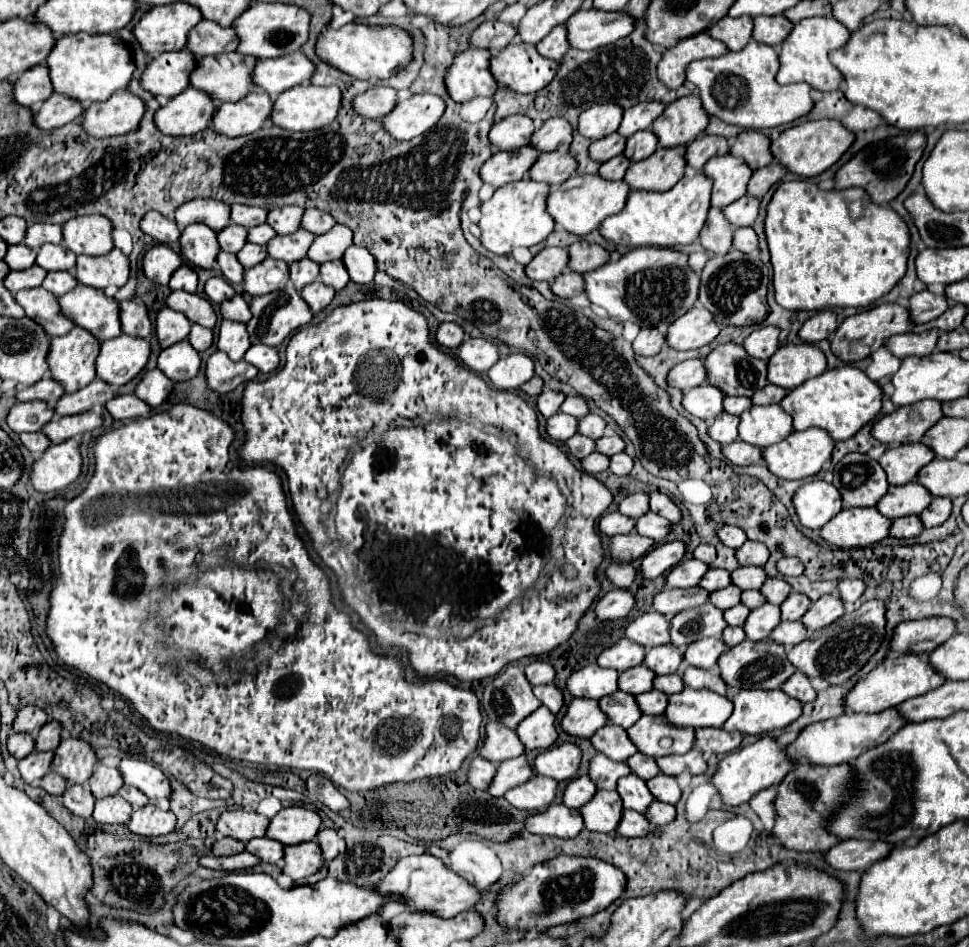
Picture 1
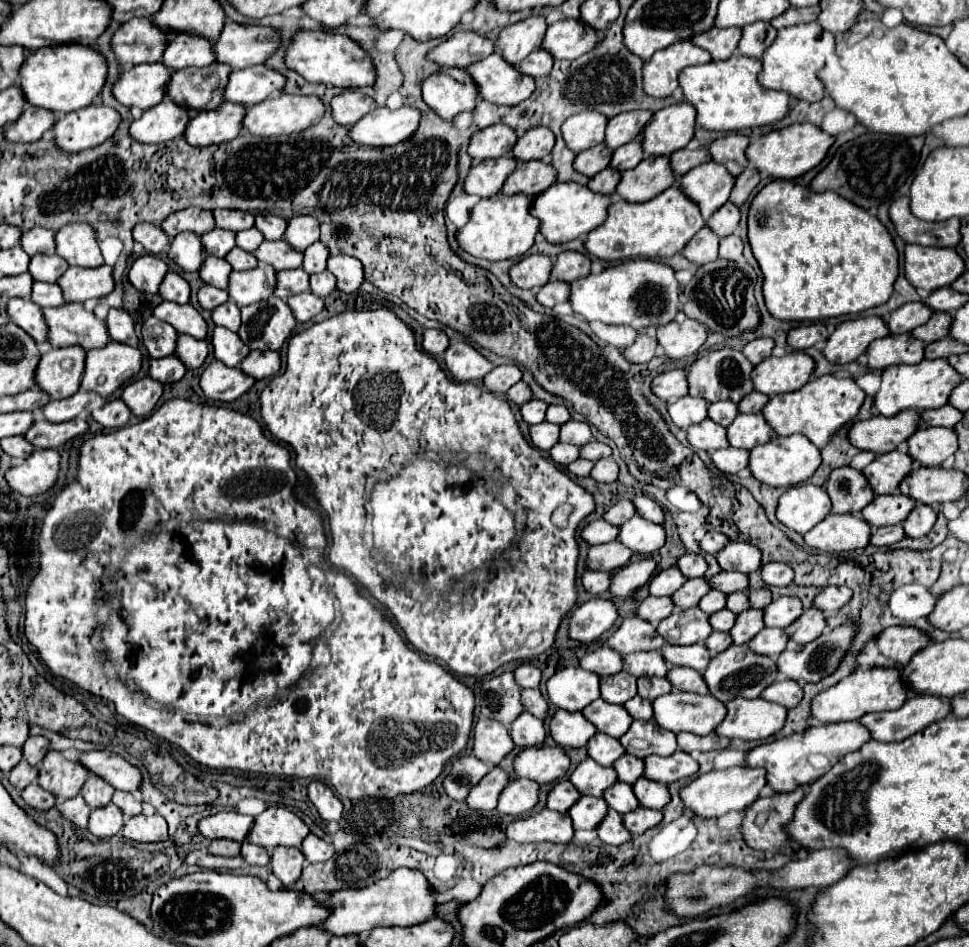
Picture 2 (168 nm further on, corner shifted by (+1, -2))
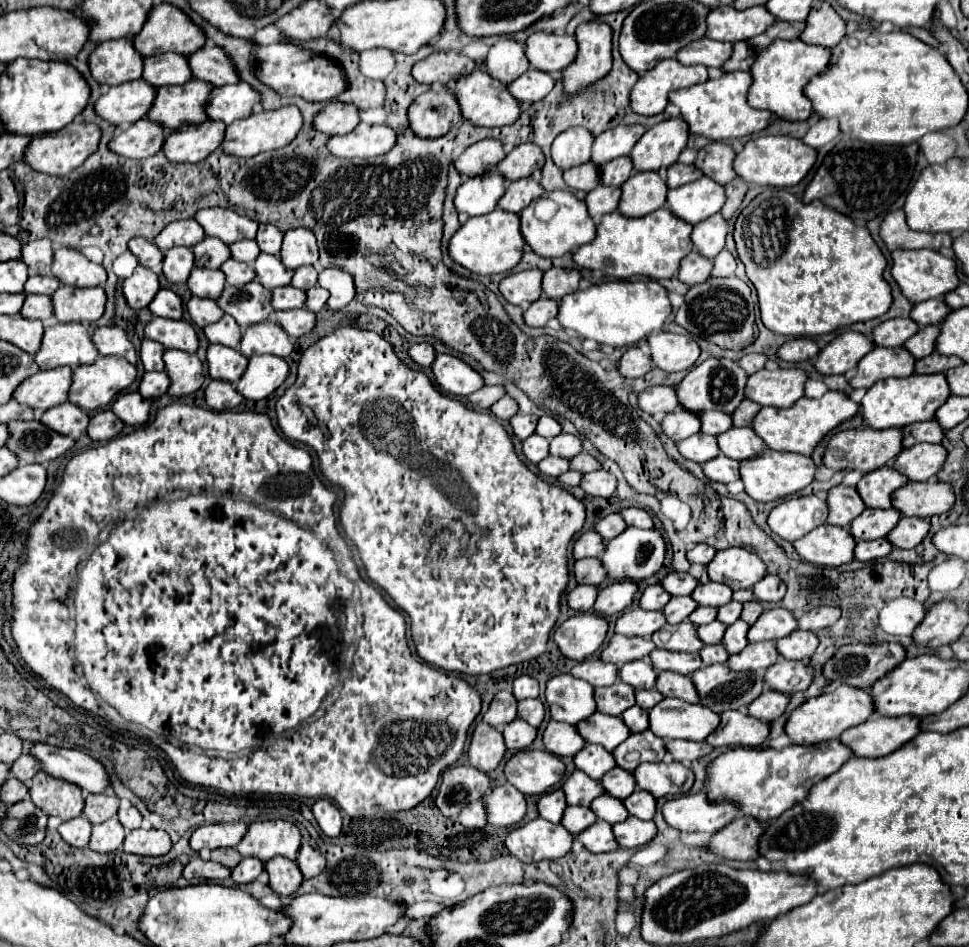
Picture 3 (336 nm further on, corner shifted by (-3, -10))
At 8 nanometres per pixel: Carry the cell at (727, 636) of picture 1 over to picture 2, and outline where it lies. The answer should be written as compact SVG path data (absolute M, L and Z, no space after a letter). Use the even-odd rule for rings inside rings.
M713 632L707 640L705 640L705 646L709 648L709 652L723 652L731 646L731 636L725 634L725 632Z

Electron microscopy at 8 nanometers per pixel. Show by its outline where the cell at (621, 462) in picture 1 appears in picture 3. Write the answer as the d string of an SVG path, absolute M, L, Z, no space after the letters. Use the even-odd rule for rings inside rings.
M597 470L597 472L589 472L583 476L581 480L581 488L589 494L589 496L601 496L601 498L611 498L615 488L617 488L617 478L607 472L607 470Z

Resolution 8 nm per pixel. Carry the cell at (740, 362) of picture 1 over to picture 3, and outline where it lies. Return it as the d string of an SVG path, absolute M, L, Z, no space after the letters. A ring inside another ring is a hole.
M707 358L705 362L689 370L689 374L677 386L677 394L679 394L681 406L687 408L689 412L721 410L725 414L733 414L735 408L745 398L745 382L747 382L747 372L743 372L743 368L739 368L735 360Z

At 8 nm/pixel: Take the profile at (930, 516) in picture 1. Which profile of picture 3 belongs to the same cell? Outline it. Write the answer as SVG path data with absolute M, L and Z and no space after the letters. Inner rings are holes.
M901 518L899 524L895 526L895 530L891 530L887 534L887 540L891 540L891 544L895 548L915 548L929 534L929 528L931 528L929 520Z

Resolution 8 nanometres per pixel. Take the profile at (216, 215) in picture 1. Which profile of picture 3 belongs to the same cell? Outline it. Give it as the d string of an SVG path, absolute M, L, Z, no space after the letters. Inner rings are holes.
M177 220L165 226L159 236L155 238L155 244L161 248L161 252L167 252L173 246L195 246L205 238L205 232L197 220Z

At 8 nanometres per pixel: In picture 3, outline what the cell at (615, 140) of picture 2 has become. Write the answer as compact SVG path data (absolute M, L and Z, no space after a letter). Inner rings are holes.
M619 126L619 128L611 128L603 134L599 134L595 138L595 144L593 144L593 156L591 160L597 164L597 166L603 166L607 162L611 162L613 158L619 158L619 156L627 156L635 142L645 134L645 126Z

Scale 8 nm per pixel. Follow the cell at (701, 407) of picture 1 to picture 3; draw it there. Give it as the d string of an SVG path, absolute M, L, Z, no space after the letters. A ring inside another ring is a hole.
M679 406L675 412L667 414L661 424L663 424L665 434L667 434L671 440L675 440L675 442L681 442L683 438L689 438L689 436L701 432L699 414L687 412L683 406Z

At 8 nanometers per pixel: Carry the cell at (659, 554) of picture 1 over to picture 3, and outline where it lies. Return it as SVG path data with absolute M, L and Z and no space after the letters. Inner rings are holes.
M625 580L623 582L611 582L609 586L603 586L599 590L595 610L603 616L619 614L633 604L637 590L639 590L639 586L635 582L625 582Z

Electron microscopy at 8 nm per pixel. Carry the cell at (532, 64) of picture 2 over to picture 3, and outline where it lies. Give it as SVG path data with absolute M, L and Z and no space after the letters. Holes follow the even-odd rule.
M527 70L509 86L509 92L519 102L537 102L545 98L553 90L553 86L555 86L555 78L549 72Z

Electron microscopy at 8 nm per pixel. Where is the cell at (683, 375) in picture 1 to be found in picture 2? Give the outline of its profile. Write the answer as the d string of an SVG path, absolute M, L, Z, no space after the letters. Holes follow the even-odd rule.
M669 370L669 372L663 372L659 376L653 378L651 382L651 392L665 400L665 402L673 402L681 396L687 396L687 376L685 376L685 370Z

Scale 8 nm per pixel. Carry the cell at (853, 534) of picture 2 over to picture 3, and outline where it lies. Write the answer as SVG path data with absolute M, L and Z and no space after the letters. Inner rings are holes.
M823 524L793 542L799 556L821 566L841 566L855 560L855 538L849 530Z

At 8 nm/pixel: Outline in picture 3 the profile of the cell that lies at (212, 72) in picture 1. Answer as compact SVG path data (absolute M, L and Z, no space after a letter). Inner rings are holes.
M189 80L181 86L163 86L157 90L147 118L169 130L185 124L199 124L207 120L207 116L203 116L203 104L211 90L209 84L199 84L199 80Z

